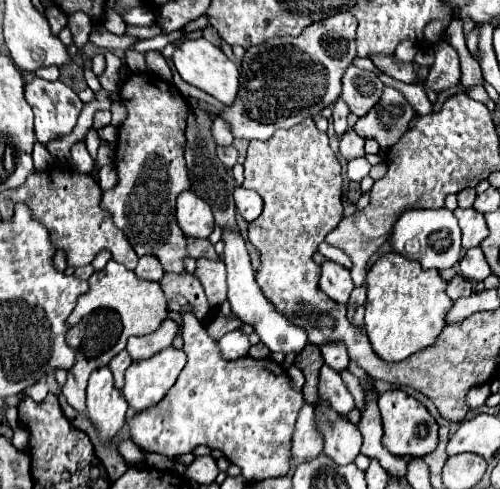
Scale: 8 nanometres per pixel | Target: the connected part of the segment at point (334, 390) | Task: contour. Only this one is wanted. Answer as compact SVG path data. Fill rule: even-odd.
M323 364L319 370L319 386L317 388L319 388L319 396L327 398L327 402L331 402L331 408L335 408L335 412L347 414L355 408L353 396L345 388L339 372L335 372L327 364Z

